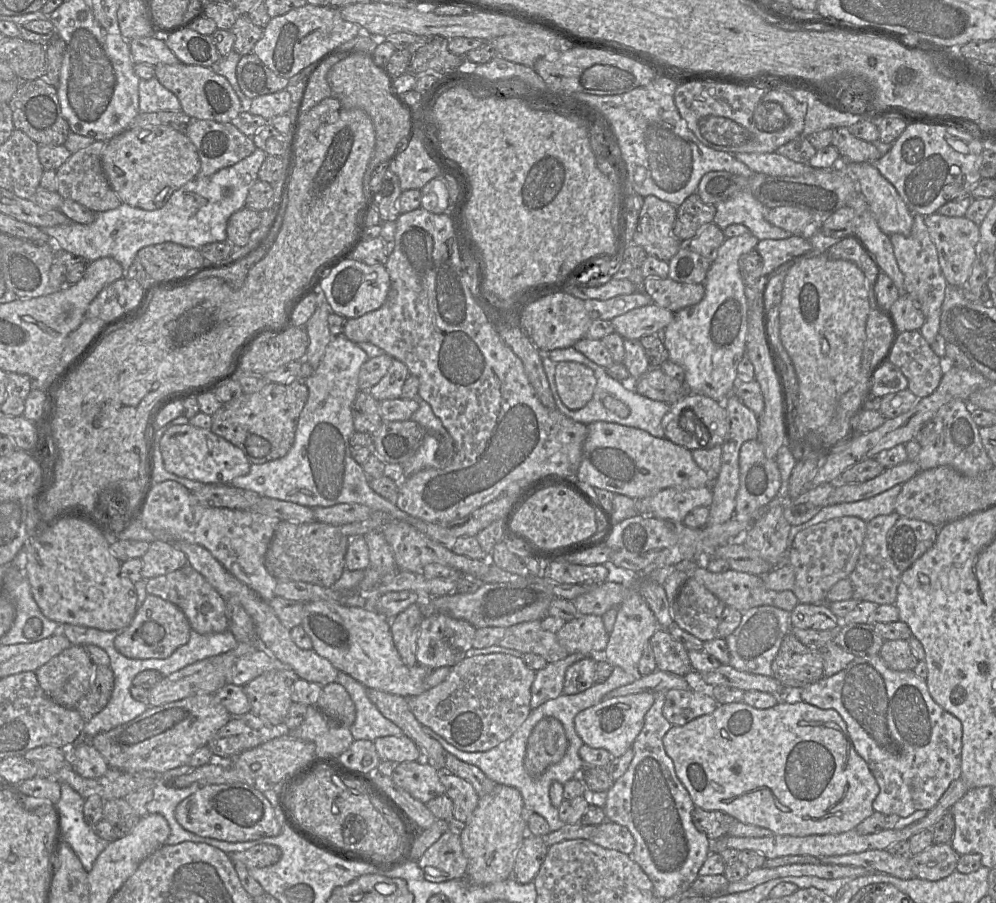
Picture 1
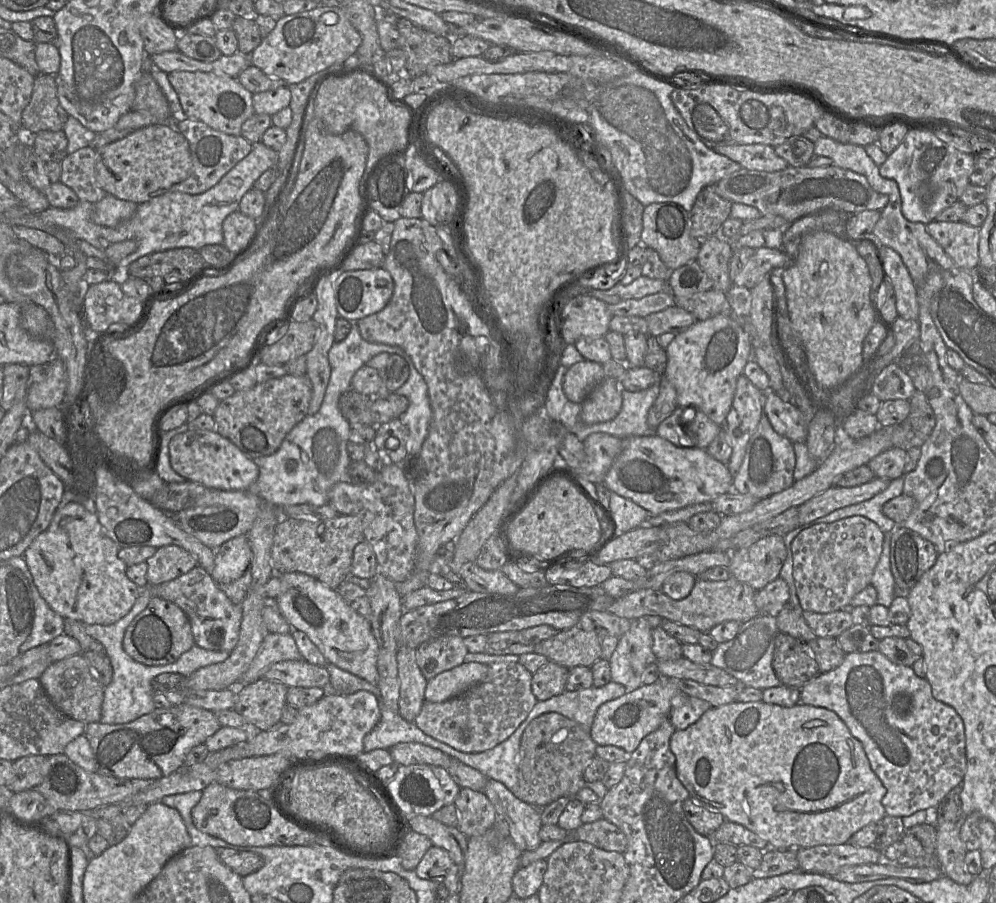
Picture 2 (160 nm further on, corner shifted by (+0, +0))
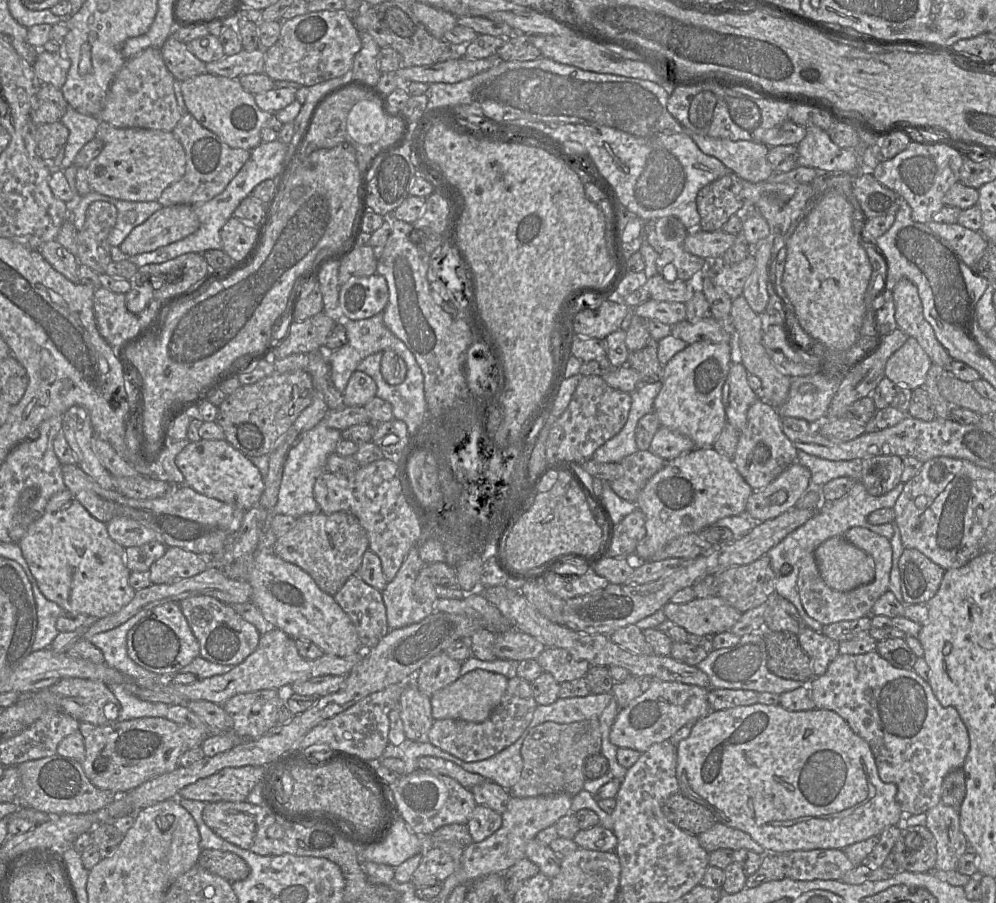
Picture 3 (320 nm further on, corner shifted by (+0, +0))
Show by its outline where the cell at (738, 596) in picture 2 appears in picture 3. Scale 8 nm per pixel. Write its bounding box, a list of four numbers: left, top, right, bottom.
[662,595,742,638]

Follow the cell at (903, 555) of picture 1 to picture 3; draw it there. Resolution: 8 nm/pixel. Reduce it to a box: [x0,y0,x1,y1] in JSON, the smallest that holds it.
[898,548,945,604]

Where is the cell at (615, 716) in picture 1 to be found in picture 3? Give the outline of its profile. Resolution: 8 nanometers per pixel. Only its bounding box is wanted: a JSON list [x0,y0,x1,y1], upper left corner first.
[610,678,710,753]

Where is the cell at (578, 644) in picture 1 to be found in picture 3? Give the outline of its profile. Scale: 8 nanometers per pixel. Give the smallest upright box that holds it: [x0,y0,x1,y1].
[536,647,591,684]

